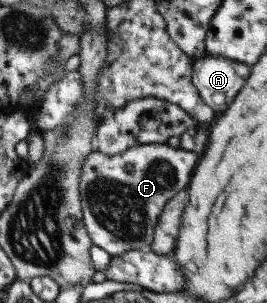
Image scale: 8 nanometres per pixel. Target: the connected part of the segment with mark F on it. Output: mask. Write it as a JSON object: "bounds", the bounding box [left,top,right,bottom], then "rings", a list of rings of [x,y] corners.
{"bounds":[78,143,199,257],"rings":[[[166,143],[140,144],[113,156],[91,151],[81,165],[78,195],[82,221],[92,244],[107,252],[110,257],[119,256],[127,251],[148,249],[162,208],[177,192],[187,188],[197,158],[199,156],[194,152],[170,147]]]}

